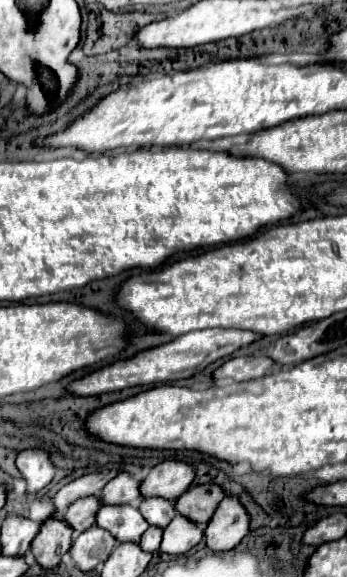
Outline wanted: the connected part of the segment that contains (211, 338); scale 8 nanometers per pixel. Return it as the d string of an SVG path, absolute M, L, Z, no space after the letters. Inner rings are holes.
M202 329L198 333L186 333L172 343L166 343L166 345L150 349L150 351L142 351L126 361L116 361L108 367L102 367L100 371L90 373L84 379L74 381L70 385L70 393L72 395L98 395L98 393L122 391L122 389L136 387L136 385L158 385L158 383L166 383L166 381L188 379L196 373L204 371L214 361L224 359L242 347L248 347L250 343L254 343L258 339L262 339L262 335L248 333L242 329Z

